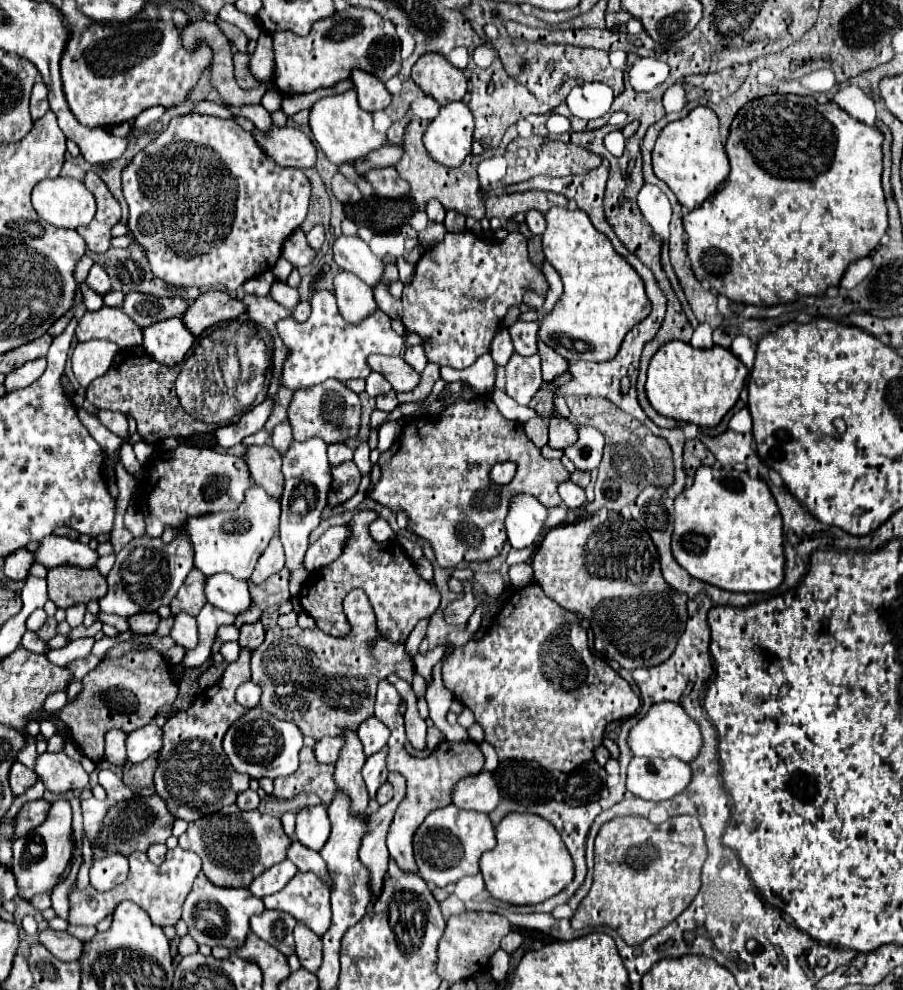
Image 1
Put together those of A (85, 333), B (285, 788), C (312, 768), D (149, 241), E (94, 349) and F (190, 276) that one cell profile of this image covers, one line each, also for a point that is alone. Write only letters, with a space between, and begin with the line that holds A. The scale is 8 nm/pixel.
A
B C
D F
E

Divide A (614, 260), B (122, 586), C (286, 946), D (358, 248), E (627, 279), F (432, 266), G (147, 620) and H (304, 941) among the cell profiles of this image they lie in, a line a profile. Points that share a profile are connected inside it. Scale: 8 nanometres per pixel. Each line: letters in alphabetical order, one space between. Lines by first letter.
A E
B
C
D
F
G
H

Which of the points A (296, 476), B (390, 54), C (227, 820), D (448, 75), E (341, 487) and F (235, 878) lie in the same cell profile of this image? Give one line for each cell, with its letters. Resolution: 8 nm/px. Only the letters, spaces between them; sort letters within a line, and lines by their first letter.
A
B
C F
D
E

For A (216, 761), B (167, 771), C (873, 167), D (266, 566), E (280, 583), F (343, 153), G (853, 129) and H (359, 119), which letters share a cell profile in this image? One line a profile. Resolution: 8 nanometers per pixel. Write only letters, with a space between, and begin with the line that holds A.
A B
C G
D
E
F H

